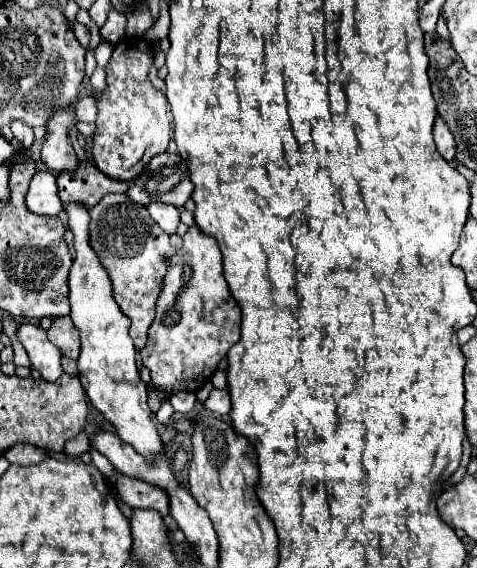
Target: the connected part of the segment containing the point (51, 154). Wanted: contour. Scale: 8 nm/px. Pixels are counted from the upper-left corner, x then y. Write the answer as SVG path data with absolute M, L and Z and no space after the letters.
M71 107L65 109L65 113L55 113L53 121L49 121L47 137L41 147L41 161L53 173L75 171L79 167L79 159L67 137L71 123L75 123L75 111Z

